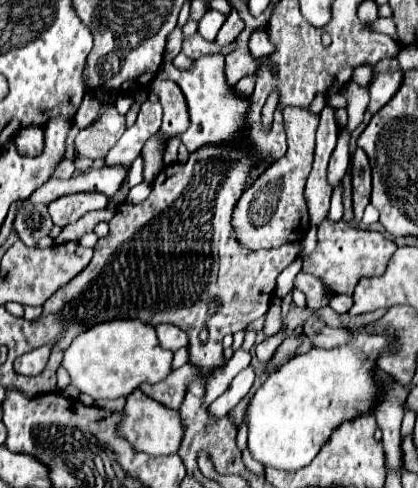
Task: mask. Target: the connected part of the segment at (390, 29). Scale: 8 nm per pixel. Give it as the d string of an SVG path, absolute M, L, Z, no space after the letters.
M380 17L378 21L372 23L372 27L378 29L378 31L382 31L382 33L386 33L386 35L390 35L390 37L398 43L398 47L400 47L400 39L396 39L396 23L392 23L392 19L384 19L384 17Z

